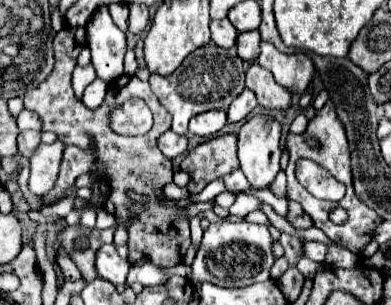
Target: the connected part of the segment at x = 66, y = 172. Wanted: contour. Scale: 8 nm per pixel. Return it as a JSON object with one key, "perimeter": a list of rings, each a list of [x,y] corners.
{"perimeter":[[[65,147],[57,183],[55,183],[55,187],[53,187],[49,193],[45,193],[45,195],[41,197],[43,203],[45,203],[45,205],[53,205],[53,203],[57,203],[59,199],[63,199],[63,197],[65,197],[65,191],[73,185],[73,181],[75,181],[79,175],[91,173],[93,161],[95,161],[95,159],[91,159],[91,151],[83,151],[83,149],[79,149],[79,147]]]}

